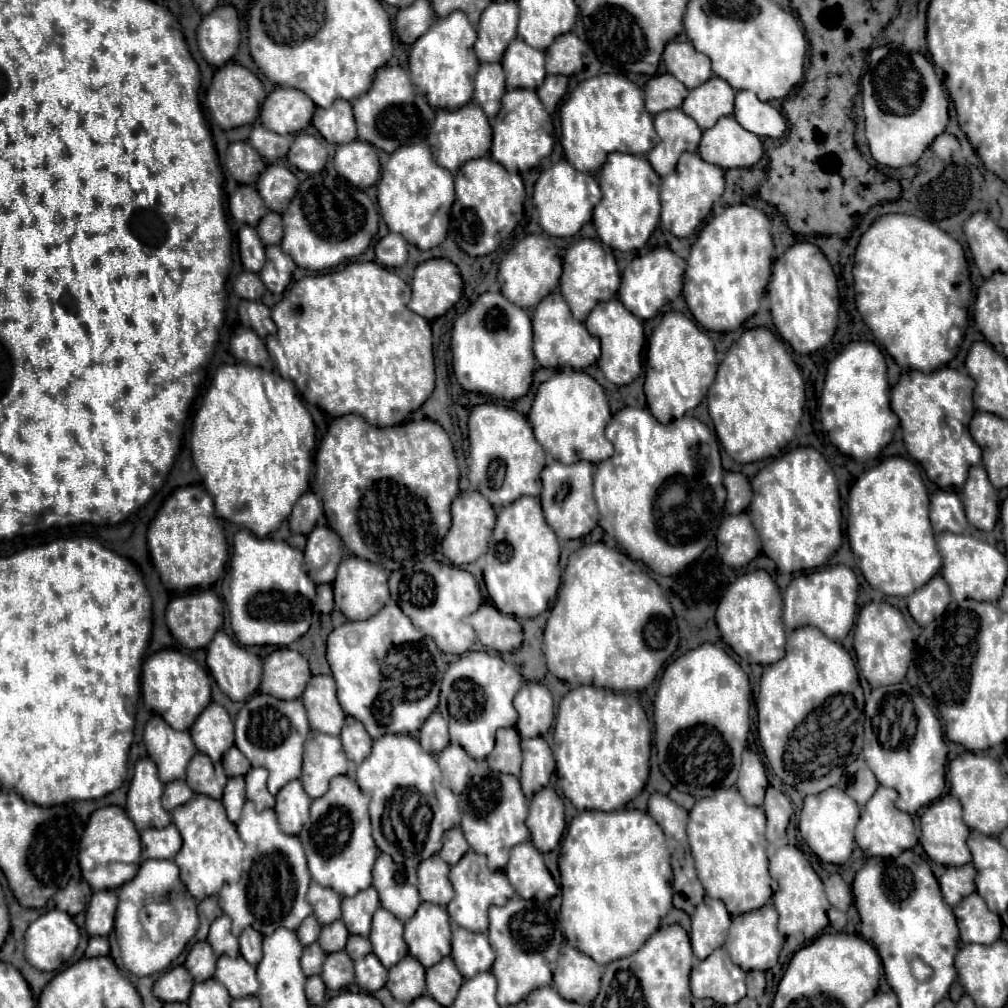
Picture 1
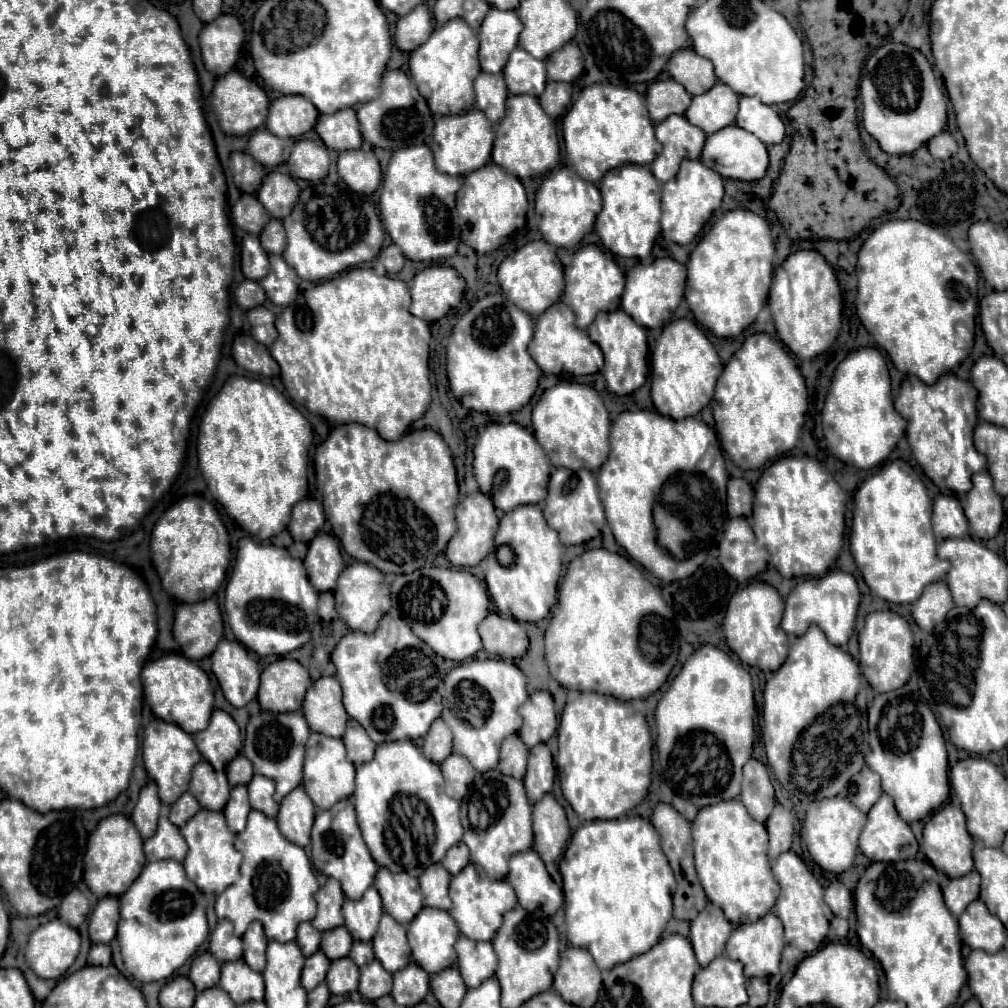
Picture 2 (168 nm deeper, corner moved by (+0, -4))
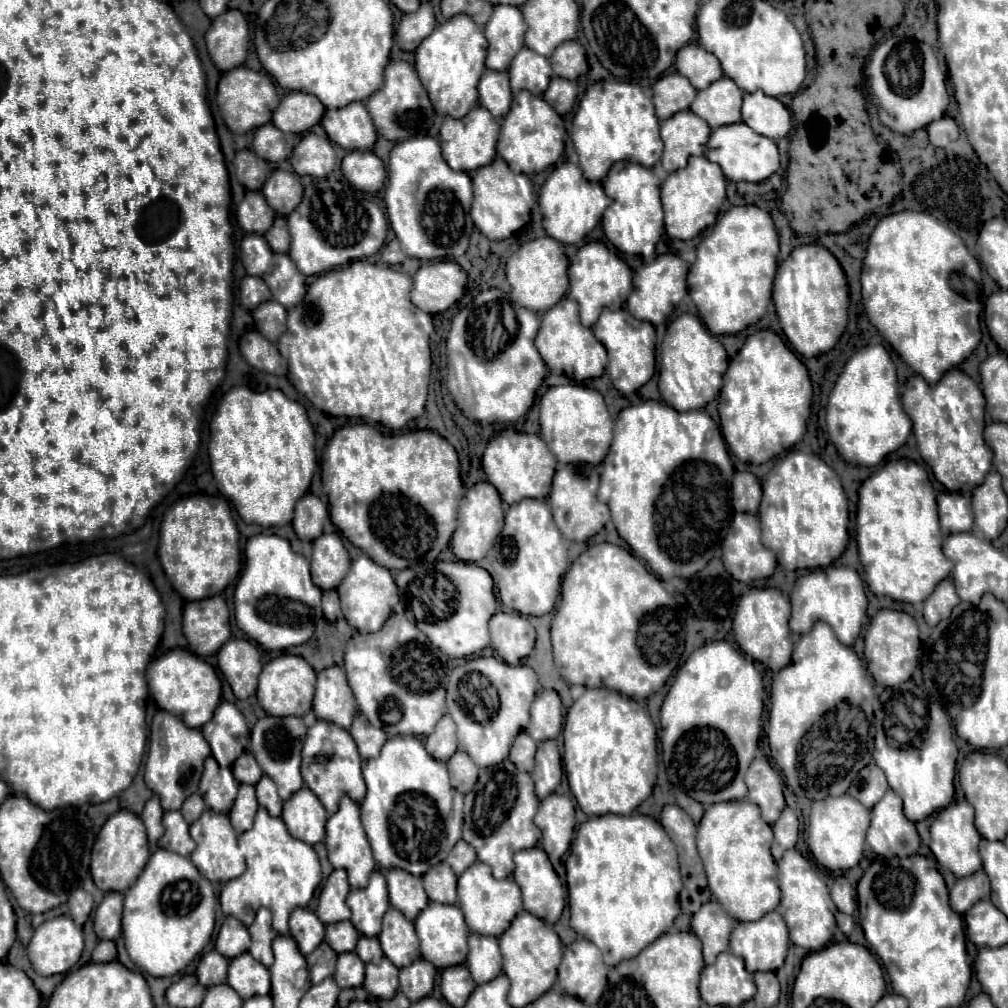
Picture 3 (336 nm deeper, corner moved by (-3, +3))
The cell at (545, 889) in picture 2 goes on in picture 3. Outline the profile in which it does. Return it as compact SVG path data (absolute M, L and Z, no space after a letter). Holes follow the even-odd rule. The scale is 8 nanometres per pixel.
M534 846L530 850L522 850L514 854L514 880L522 890L522 900L524 900L524 910L526 912L534 912L534 916L546 920L546 924L556 924L562 916L562 910L566 906L566 890L562 886L562 882L558 880L558 874L554 872L546 852L542 852L542 848Z

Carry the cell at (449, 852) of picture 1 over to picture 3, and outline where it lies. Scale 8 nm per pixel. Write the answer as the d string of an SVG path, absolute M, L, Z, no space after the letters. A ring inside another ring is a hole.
M460 840L450 850L450 856L446 858L446 862L456 872L456 876L460 876L468 866L472 866L476 862L476 852L474 852L474 848L470 848L470 844L466 844L464 840Z

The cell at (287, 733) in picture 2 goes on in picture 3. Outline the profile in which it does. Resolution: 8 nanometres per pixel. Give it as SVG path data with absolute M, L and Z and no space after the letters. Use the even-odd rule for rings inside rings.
M264 716L252 728L250 750L252 750L254 758L258 760L260 768L264 770L264 774L276 782L278 794L282 796L282 800L288 800L292 794L296 794L304 786L302 776L300 776L300 760L302 760L300 750L302 750L304 738L306 738L304 720L296 718L296 716L286 716L286 718Z

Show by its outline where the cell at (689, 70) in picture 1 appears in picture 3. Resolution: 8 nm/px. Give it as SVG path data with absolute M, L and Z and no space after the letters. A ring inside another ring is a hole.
M686 44L684 48L678 50L676 68L682 76L690 80L690 84L694 84L696 90L708 88L714 80L722 78L718 58L698 44Z

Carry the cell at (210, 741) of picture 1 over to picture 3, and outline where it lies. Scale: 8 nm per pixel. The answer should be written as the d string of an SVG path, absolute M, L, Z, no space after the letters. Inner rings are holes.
M222 702L218 706L214 718L202 726L202 734L212 748L212 756L222 768L230 768L250 742L250 730L246 726L246 720L242 712L230 702Z

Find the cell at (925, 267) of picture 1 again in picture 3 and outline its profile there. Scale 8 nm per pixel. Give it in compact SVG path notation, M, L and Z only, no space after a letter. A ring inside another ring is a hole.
M926 212L890 214L868 238L862 266L866 314L899 357L928 384L936 384L944 372L964 362L982 338L979 314L983 306L952 290L952 272L964 272L980 284L980 266L962 238ZM926 320L934 320L934 324L926 328Z

